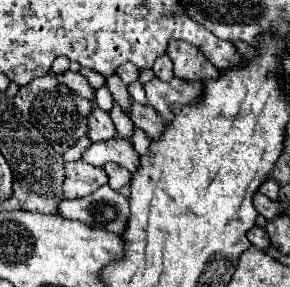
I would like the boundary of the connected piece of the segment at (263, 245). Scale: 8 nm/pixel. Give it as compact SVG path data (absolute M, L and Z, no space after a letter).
M252 227L252 229L246 233L246 237L248 237L250 243L252 243L254 247L258 247L258 249L268 249L268 247L270 247L270 239L268 239L268 235L266 235L266 229L262 229L262 227Z

